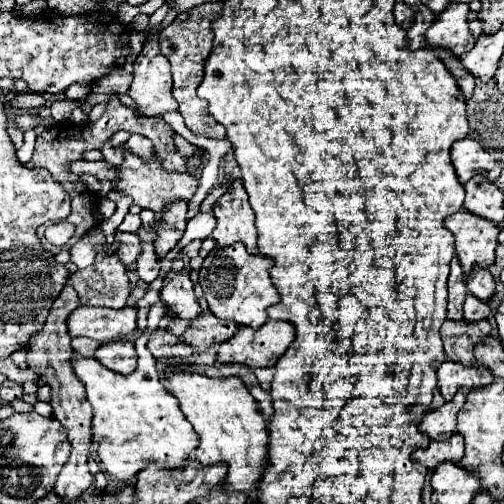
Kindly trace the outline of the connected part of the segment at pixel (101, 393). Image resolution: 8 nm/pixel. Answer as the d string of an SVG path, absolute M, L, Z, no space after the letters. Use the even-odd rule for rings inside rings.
M143 335L143 353L131 377L123 377L91 357L73 361L75 375L85 383L87 399L93 405L93 441L99 443L99 461L119 483L131 481L147 463L157 463L163 469L183 469L199 445L199 435L179 409L179 401L163 387L157 361L145 345L147 337Z

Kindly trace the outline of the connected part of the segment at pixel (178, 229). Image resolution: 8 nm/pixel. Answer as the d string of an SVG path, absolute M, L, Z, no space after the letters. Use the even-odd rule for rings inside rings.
M175 199L173 203L165 205L165 211L157 223L157 239L155 239L155 257L157 261L163 259L183 237L187 225L187 201Z

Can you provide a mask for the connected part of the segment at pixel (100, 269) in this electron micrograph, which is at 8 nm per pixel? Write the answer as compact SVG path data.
M107 255L91 267L71 275L69 285L77 291L81 305L121 309L127 303L131 283L127 269L117 255Z

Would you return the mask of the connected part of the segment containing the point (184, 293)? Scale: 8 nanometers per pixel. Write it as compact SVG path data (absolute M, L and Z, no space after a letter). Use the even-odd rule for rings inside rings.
M189 269L183 271L169 271L167 279L161 289L161 301L175 311L177 317L193 321L197 319L203 309L193 293L193 283L189 279Z

